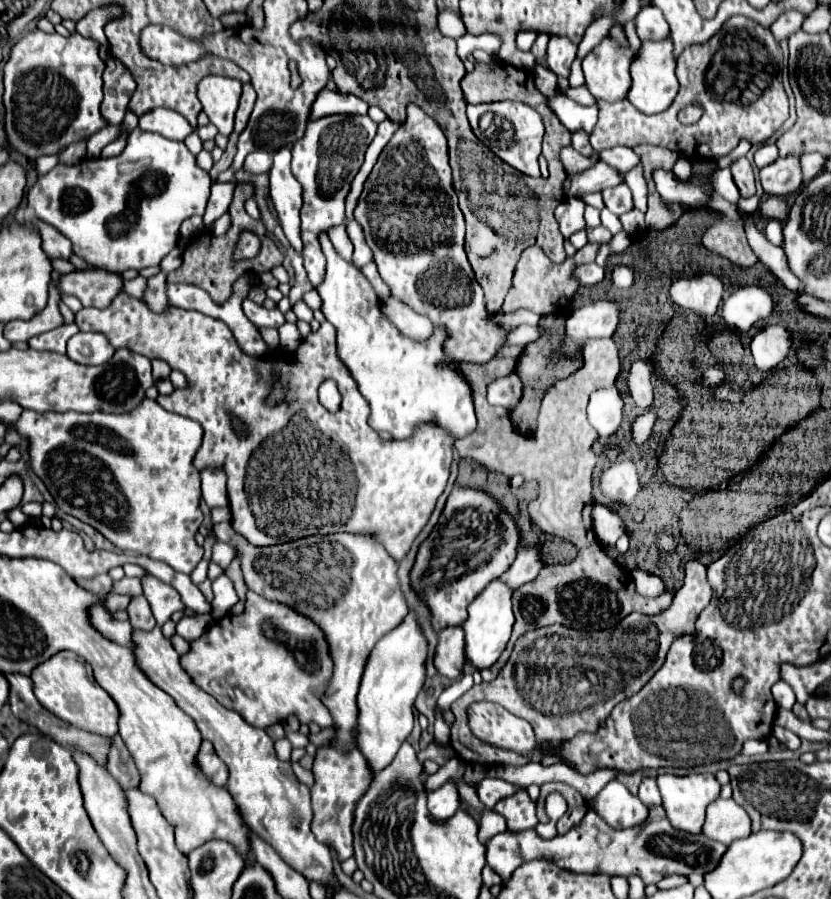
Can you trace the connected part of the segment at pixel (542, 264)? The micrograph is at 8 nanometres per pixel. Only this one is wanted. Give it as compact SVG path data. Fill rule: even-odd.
M587 243L586 247L576 251L576 255L572 259L568 259L562 265L556 265L544 255L544 251L540 247L536 247L536 245L528 247L518 261L518 267L514 273L514 283L512 283L512 289L508 291L508 295L504 299L502 311L509 313L519 308L526 308L538 313L538 315L550 315L550 313L564 309L570 303L570 299L574 297L574 293L580 289L580 283L574 277L576 267L592 263L596 259L598 249L599 244Z

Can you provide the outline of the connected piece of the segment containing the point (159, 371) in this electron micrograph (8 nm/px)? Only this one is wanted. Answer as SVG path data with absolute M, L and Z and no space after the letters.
M152 361L152 375L154 375L154 381L168 379L170 367L168 367L164 361Z

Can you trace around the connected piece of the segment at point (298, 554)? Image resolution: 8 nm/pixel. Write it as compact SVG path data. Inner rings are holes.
M232 521L216 523L212 531L218 541L234 547L250 591L312 619L326 637L334 673L328 681L322 703L328 707L334 719L334 737L328 745L318 747L312 765L312 831L320 843L336 851L338 861L344 861L352 857L352 805L356 805L356 797L360 797L360 793L364 793L372 781L372 773L352 741L352 731L358 717L356 695L360 679L374 645L386 633L396 629L408 615L396 579L398 565L372 537L336 533L314 535L270 547L256 547L232 527Z

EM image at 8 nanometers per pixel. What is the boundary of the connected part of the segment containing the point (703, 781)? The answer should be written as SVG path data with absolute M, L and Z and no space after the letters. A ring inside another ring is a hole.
M696 766L695 769L689 768L685 774L678 768L667 770L659 774L656 781L658 781L658 789L662 795L662 803L664 803L668 819L672 821L676 829L682 829L686 833L702 833L704 821L706 821L706 807L720 797L720 783L716 781L713 773L701 773L699 766Z

